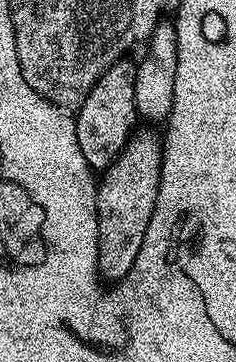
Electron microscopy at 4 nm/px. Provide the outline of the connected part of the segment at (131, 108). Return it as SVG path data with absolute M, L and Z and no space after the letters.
M124 59L113 63L97 83L85 95L74 114L75 130L77 131L77 147L80 158L88 161L96 171L110 167L119 157L119 152L127 146L136 128L137 114L135 112L135 67L136 62Z

